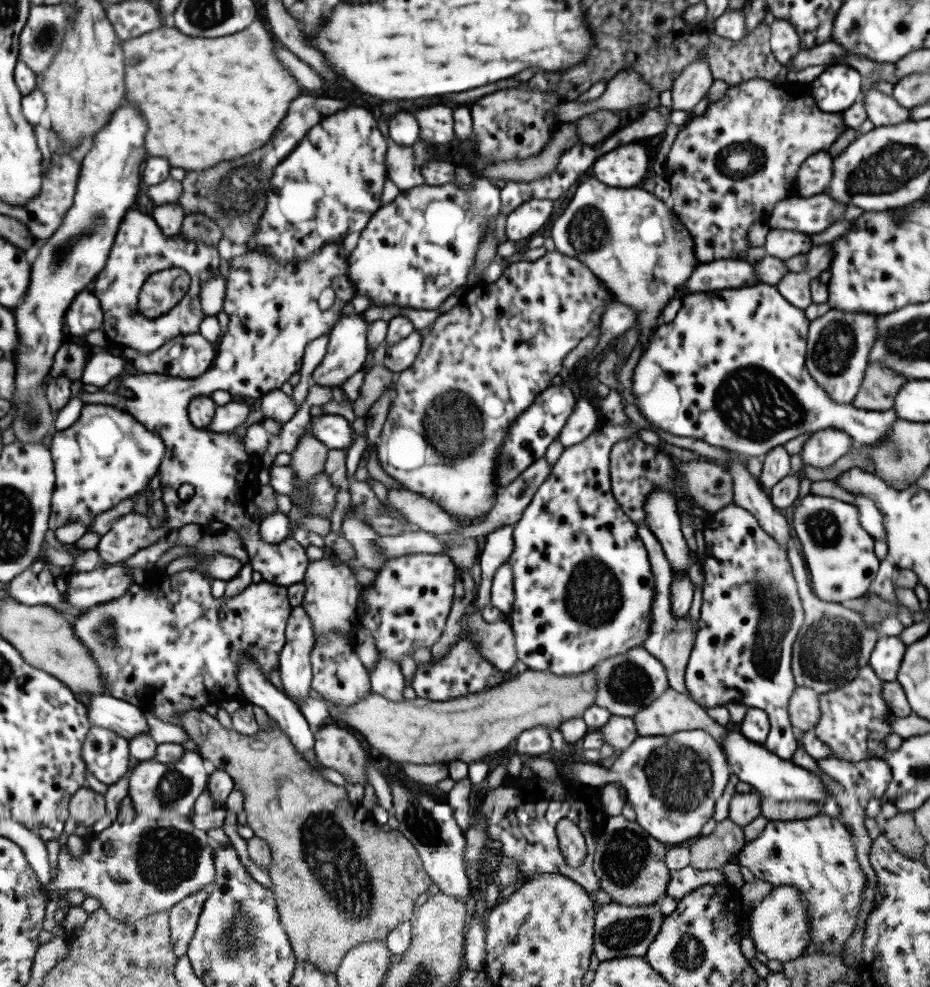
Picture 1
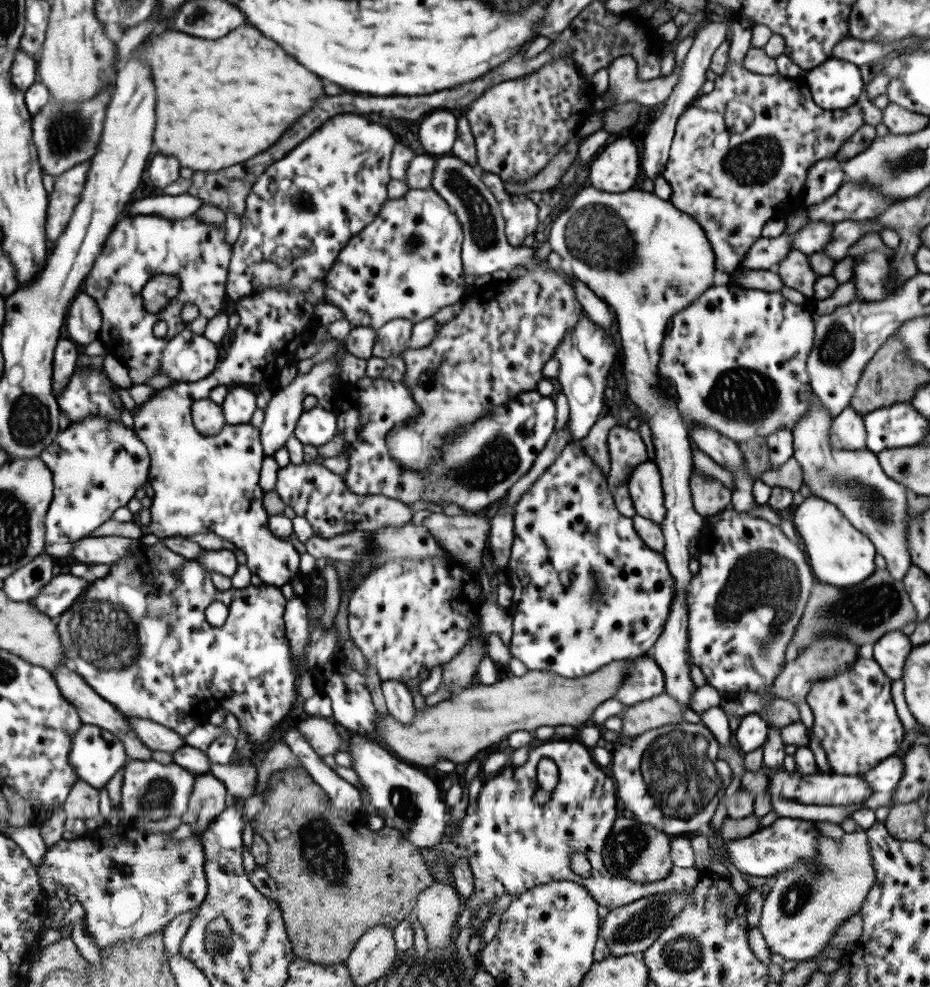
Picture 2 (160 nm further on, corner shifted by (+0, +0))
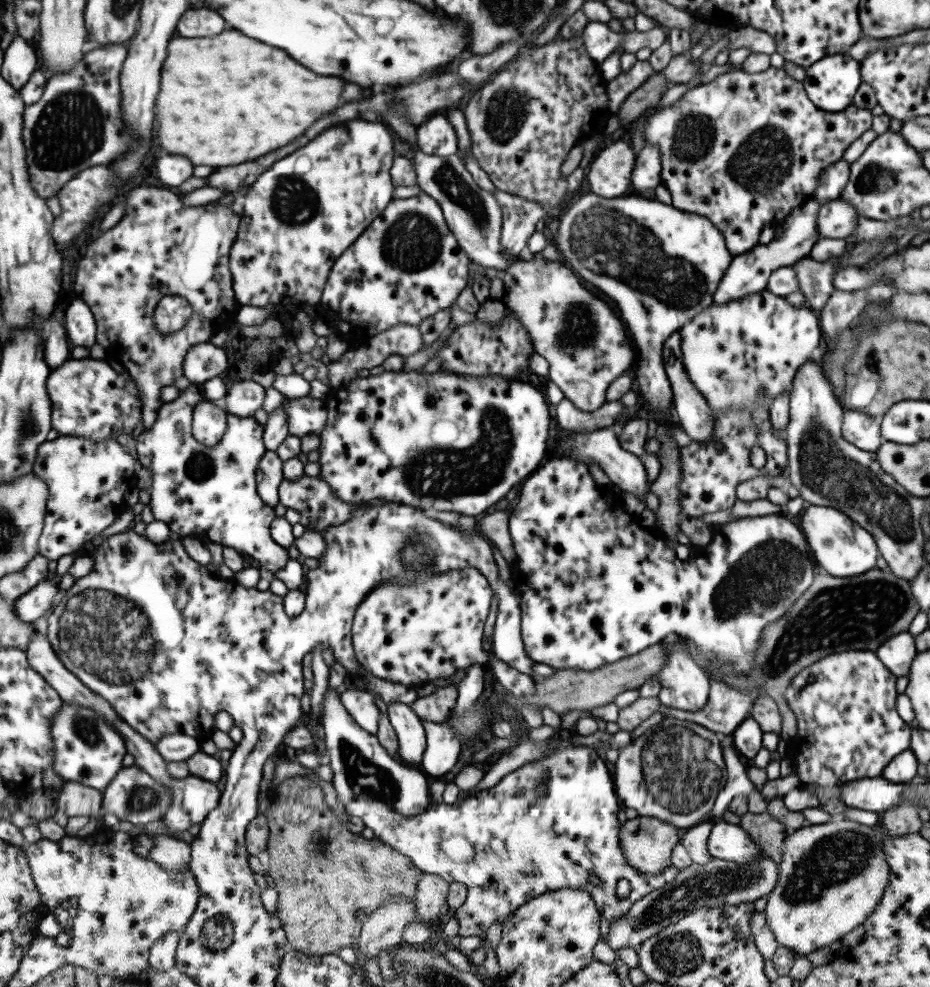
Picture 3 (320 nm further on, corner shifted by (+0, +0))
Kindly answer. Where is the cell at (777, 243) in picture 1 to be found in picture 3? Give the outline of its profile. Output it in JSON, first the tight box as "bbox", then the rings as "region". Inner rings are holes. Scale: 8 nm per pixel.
{"bbox":[815,200,858,239],"region":[[[843,200],[825,202],[820,206],[815,222],[819,238],[843,239],[850,236],[857,227],[858,215],[855,208]]]}

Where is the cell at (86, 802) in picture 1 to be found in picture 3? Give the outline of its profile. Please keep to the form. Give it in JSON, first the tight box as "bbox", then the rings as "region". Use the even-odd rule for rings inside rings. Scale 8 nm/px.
{"bbox":[58,783,101,817],"region":[[[67,783],[60,793],[58,806],[67,817],[70,816],[91,816],[99,810],[101,794],[89,786],[79,783]]]}

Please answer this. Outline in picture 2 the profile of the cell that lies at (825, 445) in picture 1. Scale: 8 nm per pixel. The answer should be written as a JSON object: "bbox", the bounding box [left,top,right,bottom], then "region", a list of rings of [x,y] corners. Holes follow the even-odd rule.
{"bbox":[827,405,865,450],"region":[[[847,405],[832,418],[827,440],[829,446],[839,450],[865,449],[865,429],[862,415]]]}

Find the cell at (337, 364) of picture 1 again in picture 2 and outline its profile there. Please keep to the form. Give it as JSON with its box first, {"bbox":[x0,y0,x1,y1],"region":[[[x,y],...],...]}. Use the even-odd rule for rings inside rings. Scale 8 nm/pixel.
{"bbox":[258,340,348,455],"region":[[[338,340],[338,351],[329,358],[329,360],[311,366],[310,370],[305,374],[297,374],[287,386],[274,389],[274,393],[263,411],[264,415],[261,426],[258,428],[260,444],[265,455],[272,455],[275,451],[281,449],[281,446],[284,446],[287,439],[292,436],[295,423],[301,411],[303,411],[301,400],[303,400],[307,394],[311,394],[316,398],[317,406],[328,411],[330,410],[330,376],[336,376],[338,378],[340,373],[340,370],[338,370],[338,362],[345,353],[348,352],[346,352],[344,342]]]}

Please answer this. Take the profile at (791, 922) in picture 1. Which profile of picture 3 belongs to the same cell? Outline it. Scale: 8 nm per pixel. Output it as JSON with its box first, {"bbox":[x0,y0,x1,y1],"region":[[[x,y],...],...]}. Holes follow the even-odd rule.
{"bbox":[765,817,890,956],"region":[[[842,817],[820,824],[803,824],[782,840],[782,857],[773,890],[766,895],[765,922],[778,946],[792,950],[795,956],[840,941],[844,934],[862,925],[882,897],[890,876],[890,866],[882,851],[882,836],[873,828]]]}

